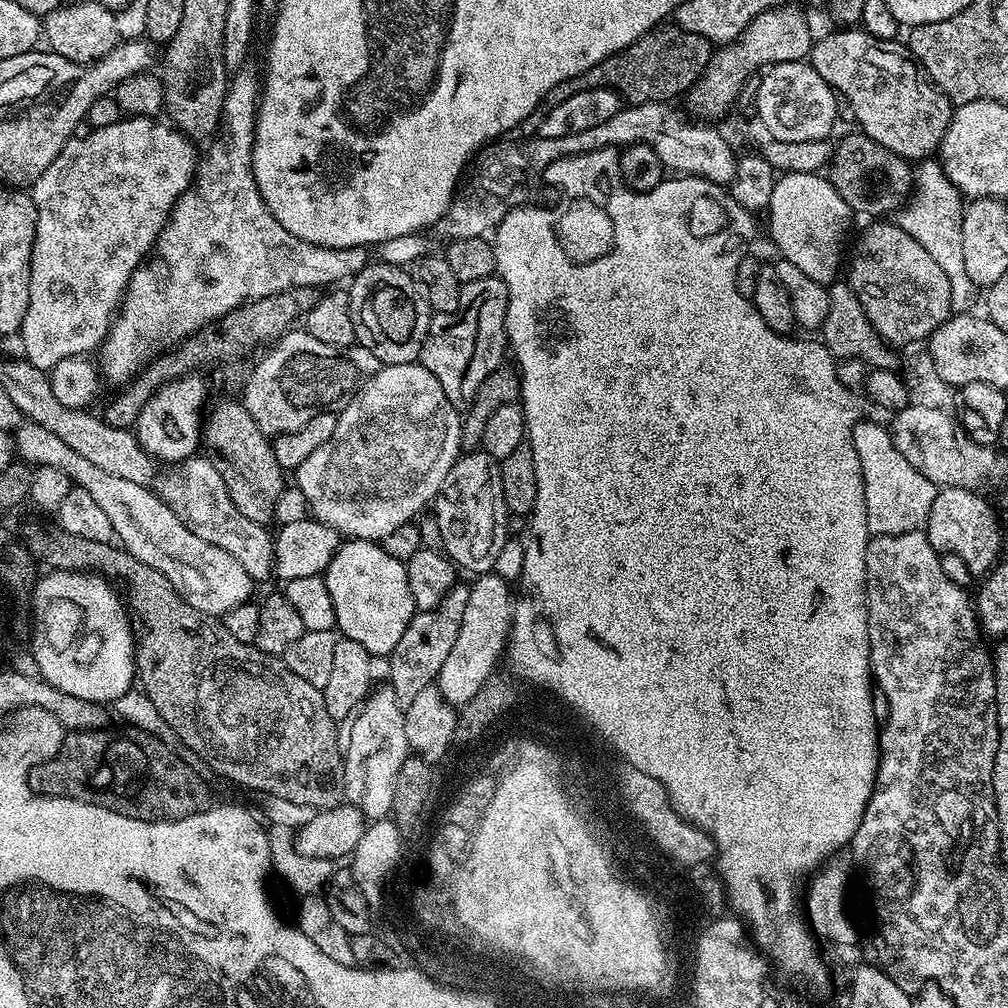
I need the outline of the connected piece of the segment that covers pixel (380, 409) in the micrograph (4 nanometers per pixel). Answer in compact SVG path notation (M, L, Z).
M419 362L414 364L385 364L368 378L365 384L360 387L360 391L353 394L352 401L338 413L334 434L330 438L330 442L322 442L322 446L318 446L318 450L314 450L314 454L310 454L310 458L306 458L306 462L302 462L302 466L294 469L295 487L300 488L302 494L305 495L307 511L323 524L330 525L334 531L340 533L341 537L383 542L386 534L398 530L398 526L415 521L417 519L415 516L427 504L429 507L435 501L446 474L450 474L450 466L454 466L454 462L462 452L461 421L461 413L450 402L450 398L446 398L446 390L442 390L442 382L438 382L438 378L434 378L434 374L430 374L430 370L423 368Z

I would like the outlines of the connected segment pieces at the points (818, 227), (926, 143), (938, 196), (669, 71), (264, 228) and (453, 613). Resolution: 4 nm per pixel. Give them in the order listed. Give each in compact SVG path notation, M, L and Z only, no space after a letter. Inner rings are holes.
M812 172L783 173L771 192L766 215L770 236L783 259L792 262L816 283L826 286L837 279L836 274L839 266L841 269L846 252L844 242L854 213L827 177Z
M856 26L832 31L836 32L813 43L810 63L833 90L850 102L852 119L859 131L903 160L920 162L931 157L939 149L952 121L952 101L918 68L908 68L908 72L904 68L880 72L876 64L868 64L869 32Z
M928 158L915 169L914 191L898 212L900 228L910 234L910 238L914 238L914 242L918 242L930 254L930 258L938 262L938 266L942 266L950 282L952 307L960 314L971 309L968 307L971 306L976 292L978 293L978 286L972 281L970 274L966 274L966 258L962 258L962 222L965 207L965 197L944 173L943 163Z
M661 22L601 64L590 66L590 70L574 78L566 78L566 82L558 82L558 86L550 86L542 103L526 114L518 129L519 135L524 138L537 135L546 109L566 102L566 98L574 98L582 90L612 88L628 104L658 104L671 101L671 96L683 97L703 76L713 51L712 41L702 38L702 34L690 34L690 30L682 30L674 22Z
M244 66L231 73L224 99L220 140L213 139L207 145L208 157L197 163L191 188L187 188L173 206L171 217L160 232L154 251L138 266L138 270L134 270L108 334L98 349L98 367L103 379L113 380L116 386L127 384L153 354L183 341L208 324L215 324L227 312L233 312L250 300L288 292L291 288L319 289L320 284L336 286L339 280L351 281L370 263L370 254L365 247L320 248L317 244L299 240L284 229L282 222L278 222L266 206L252 173L256 113L262 90L258 76L249 68Z
M457 583L437 608L417 612L413 616L410 626L406 626L406 634L402 634L398 646L394 646L392 655L387 657L387 683L394 690L394 694L400 699L401 704L412 700L412 697L417 697L420 691L431 685L435 674L449 657L450 650L454 650L454 638L458 638L458 630L462 626L462 614L466 614L468 590L467 583Z

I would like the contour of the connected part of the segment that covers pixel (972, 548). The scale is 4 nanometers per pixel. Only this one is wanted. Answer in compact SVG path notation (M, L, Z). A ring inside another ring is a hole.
M940 488L934 506L930 506L926 531L930 546L934 546L936 552L953 552L970 571L987 574L1001 559L1000 520L980 496L983 495L971 488Z

